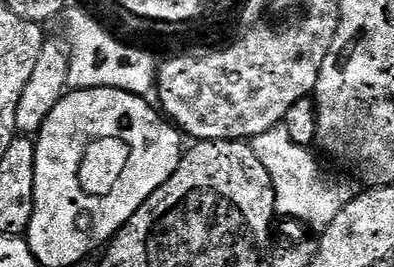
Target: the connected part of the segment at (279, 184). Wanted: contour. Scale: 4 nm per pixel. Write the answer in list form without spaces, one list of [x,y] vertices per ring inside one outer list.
[[[282,124],[252,139],[251,147],[257,160],[264,165],[273,180],[276,215],[280,219],[293,218],[303,222],[315,230],[314,232],[327,230],[329,224],[336,219],[343,198],[337,191],[325,186],[319,176],[316,160],[309,155],[311,153],[303,147],[296,146]]]

